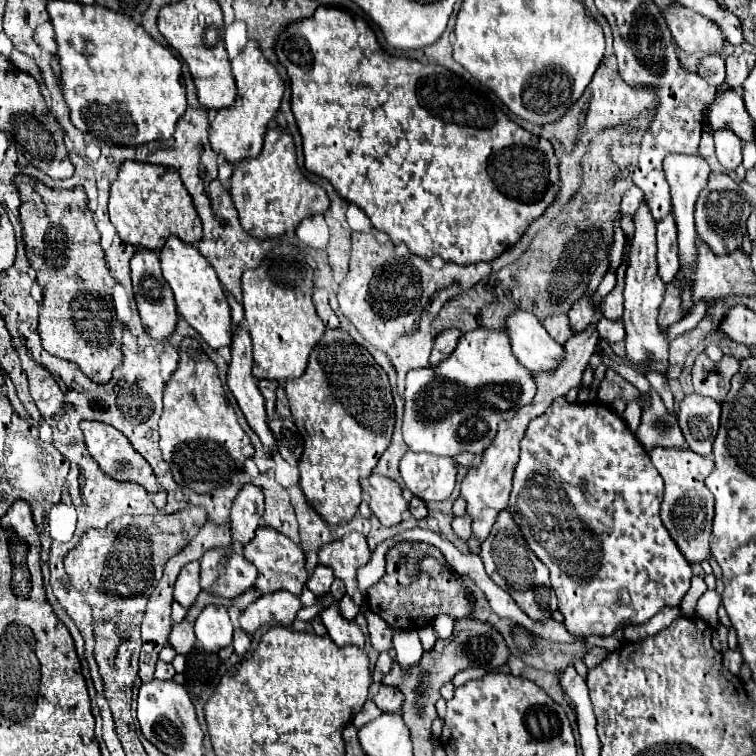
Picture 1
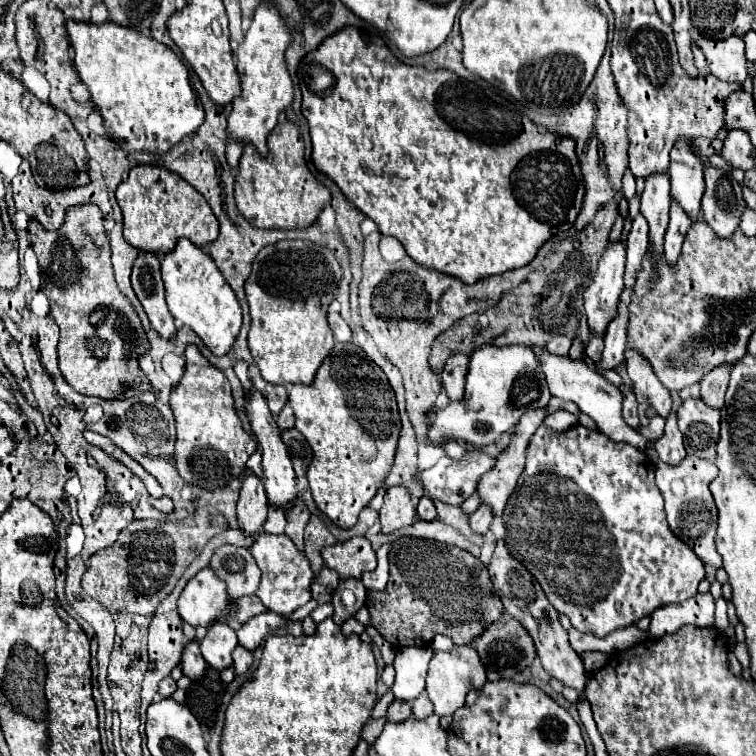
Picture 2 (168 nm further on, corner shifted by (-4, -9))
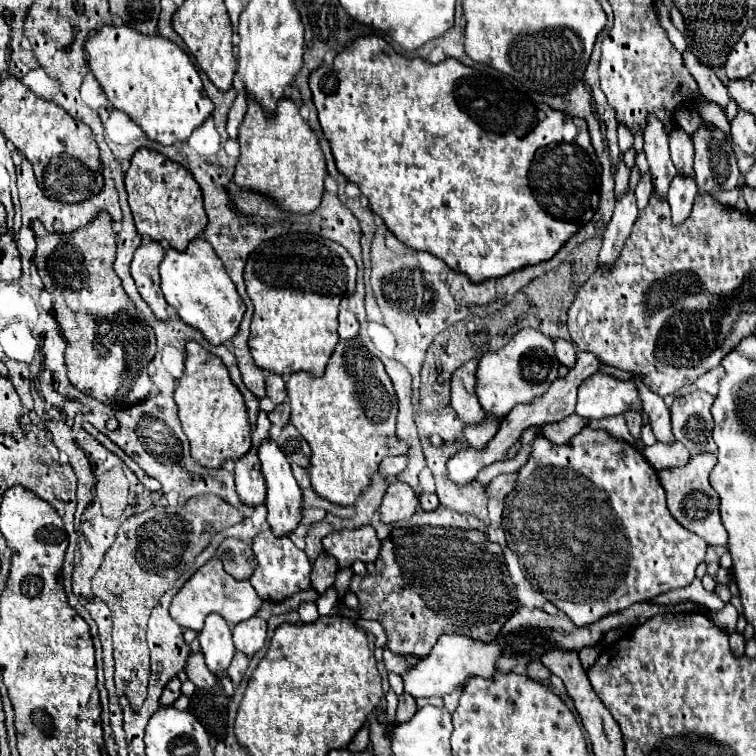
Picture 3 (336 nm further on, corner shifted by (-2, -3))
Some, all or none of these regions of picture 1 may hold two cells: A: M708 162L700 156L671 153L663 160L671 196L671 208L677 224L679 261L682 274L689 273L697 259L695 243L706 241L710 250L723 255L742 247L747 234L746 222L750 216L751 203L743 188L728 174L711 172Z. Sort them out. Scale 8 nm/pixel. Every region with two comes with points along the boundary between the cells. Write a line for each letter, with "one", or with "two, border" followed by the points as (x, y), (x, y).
A: two, border (711, 172), (707, 177), (705, 186), (697, 195), (694, 205), (694, 226), (698, 239)

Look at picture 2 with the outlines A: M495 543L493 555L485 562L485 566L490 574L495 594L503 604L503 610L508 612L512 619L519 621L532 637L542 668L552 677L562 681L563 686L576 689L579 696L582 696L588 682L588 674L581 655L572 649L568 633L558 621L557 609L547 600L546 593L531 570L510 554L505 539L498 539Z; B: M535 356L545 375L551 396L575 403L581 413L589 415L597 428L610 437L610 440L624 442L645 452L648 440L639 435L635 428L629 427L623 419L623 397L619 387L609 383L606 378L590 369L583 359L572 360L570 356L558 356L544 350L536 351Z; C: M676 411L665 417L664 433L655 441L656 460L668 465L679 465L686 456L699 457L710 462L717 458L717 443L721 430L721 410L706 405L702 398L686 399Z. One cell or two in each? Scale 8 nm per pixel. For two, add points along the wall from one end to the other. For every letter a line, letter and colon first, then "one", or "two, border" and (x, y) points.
A: one
B: one
C: two, border (677, 413), (676, 426), (682, 435), (683, 447), (687, 455)

